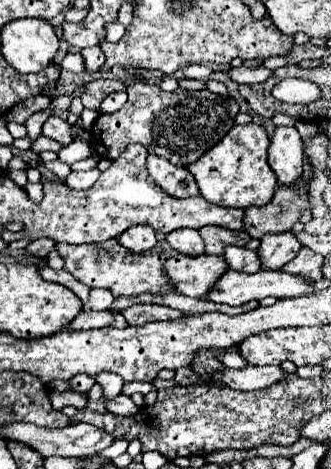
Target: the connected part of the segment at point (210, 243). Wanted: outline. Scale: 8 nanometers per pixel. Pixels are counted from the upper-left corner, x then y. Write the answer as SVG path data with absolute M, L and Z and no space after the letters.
M202 227L200 235L206 243L208 255L224 255L226 245L244 247L250 241L246 231L230 231L230 229L224 229L224 227Z

